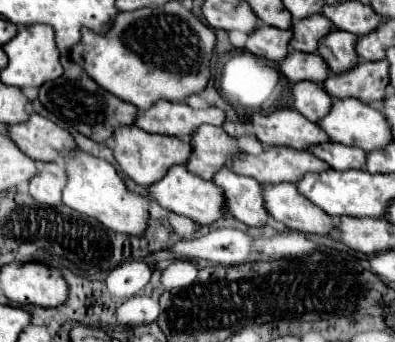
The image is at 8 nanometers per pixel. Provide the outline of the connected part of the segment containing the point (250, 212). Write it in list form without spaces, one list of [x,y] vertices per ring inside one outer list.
[[[227,167],[221,169],[213,183],[217,183],[225,191],[227,199],[227,211],[237,217],[241,223],[249,227],[263,227],[267,225],[269,213],[265,211],[265,201],[263,201],[263,185],[251,177],[237,175],[229,171]]]

